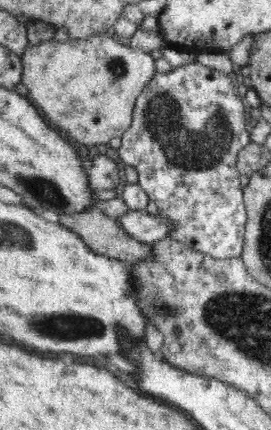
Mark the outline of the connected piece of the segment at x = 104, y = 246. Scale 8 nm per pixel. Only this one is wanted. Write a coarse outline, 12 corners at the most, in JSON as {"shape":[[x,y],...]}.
{"shape":[[98,208],[59,215],[96,254],[132,263],[151,245],[128,236]]}

